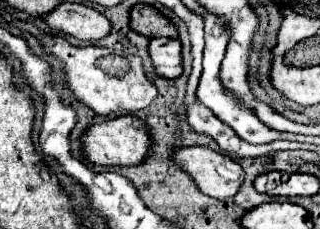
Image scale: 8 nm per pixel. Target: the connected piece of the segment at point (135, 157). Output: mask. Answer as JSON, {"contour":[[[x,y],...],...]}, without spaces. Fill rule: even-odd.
{"contour":[[[123,115],[123,117],[107,119],[103,123],[95,123],[87,127],[81,135],[83,155],[93,165],[137,165],[145,159],[149,145],[151,141],[145,123],[133,115]]]}

